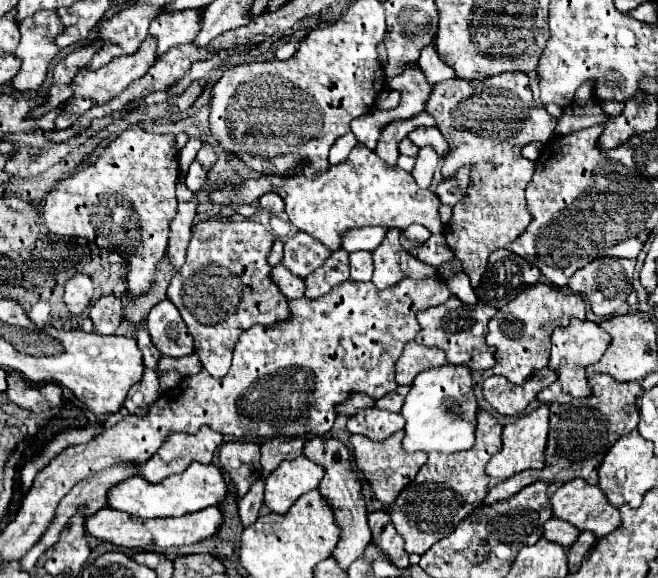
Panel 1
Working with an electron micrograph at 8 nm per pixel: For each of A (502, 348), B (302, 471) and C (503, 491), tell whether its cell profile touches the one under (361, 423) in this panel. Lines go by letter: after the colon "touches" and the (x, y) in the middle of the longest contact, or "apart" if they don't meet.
A: apart
B: apart
C: apart

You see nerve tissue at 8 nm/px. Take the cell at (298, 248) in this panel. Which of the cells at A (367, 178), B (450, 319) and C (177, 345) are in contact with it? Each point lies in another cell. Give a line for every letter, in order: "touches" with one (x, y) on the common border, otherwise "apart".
A: touches (316, 239)
B: apart
C: apart

